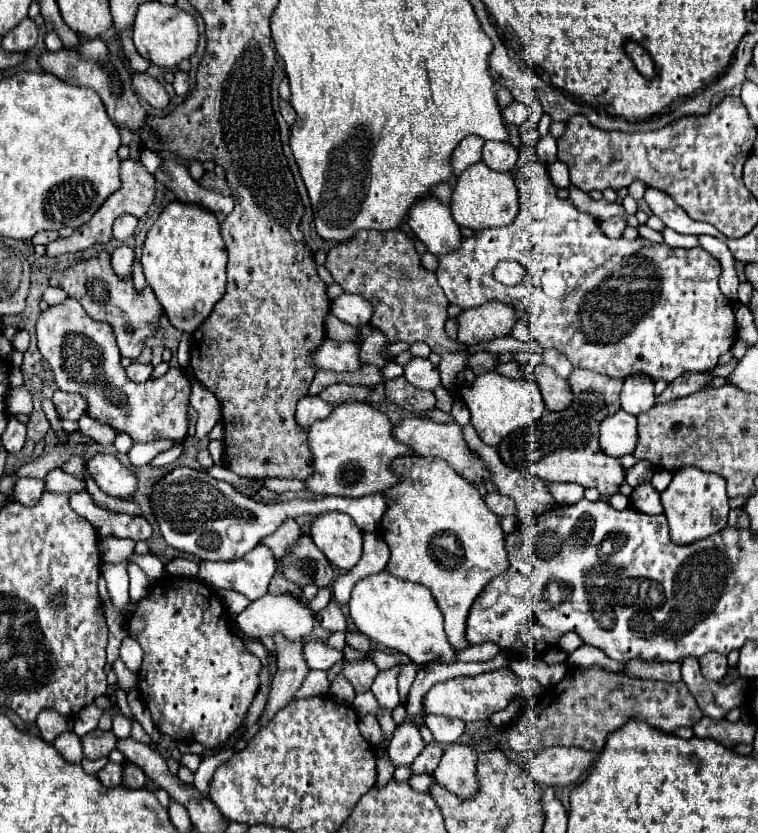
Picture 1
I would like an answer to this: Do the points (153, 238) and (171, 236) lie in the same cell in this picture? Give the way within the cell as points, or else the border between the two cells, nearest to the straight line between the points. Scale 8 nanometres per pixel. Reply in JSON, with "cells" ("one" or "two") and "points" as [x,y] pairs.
{"cells":"one","points":[[162,244]]}

